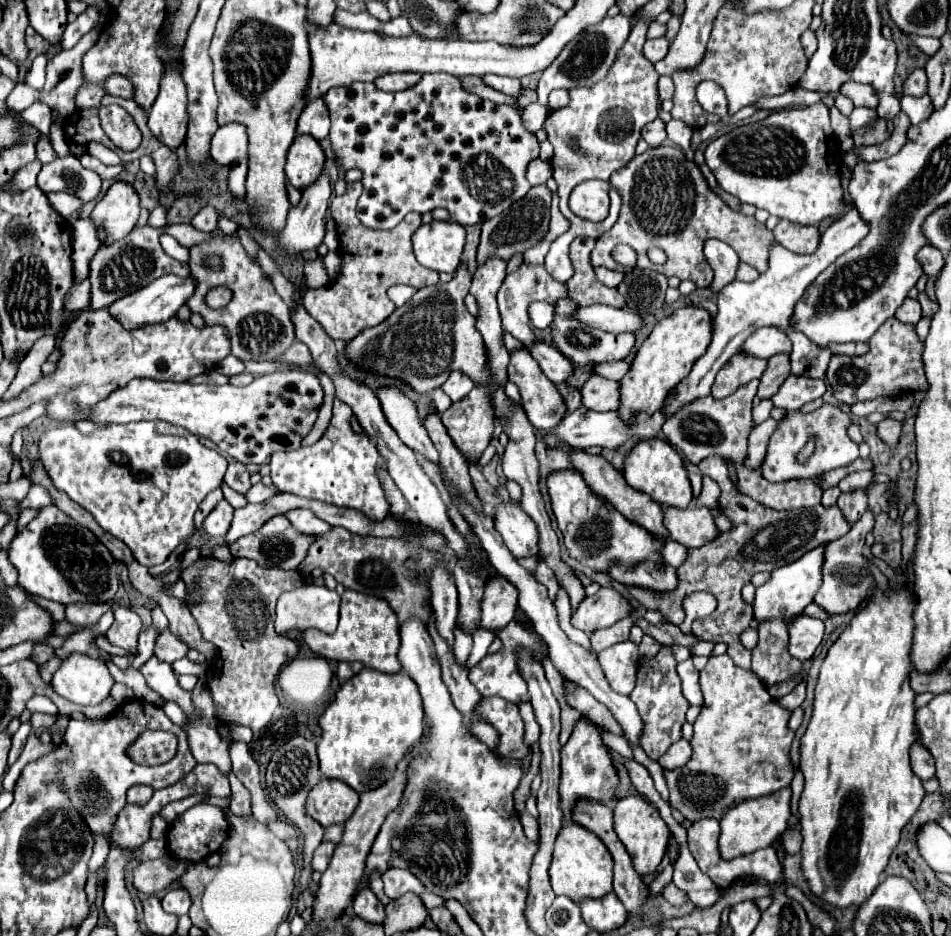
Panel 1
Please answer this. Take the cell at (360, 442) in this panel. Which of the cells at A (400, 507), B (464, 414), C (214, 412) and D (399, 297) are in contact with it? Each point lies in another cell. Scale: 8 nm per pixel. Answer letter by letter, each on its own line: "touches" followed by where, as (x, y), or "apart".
A: touches (382, 488)
B: apart
C: touches (281, 450)
D: apart

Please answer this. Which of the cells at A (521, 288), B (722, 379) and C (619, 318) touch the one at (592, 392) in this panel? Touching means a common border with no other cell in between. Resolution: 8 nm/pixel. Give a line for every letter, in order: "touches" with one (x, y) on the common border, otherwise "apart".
A: apart
B: apart
C: apart

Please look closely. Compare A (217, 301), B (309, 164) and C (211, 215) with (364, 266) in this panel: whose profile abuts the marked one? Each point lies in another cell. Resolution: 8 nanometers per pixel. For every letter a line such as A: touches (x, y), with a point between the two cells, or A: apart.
A: apart
B: apart
C: apart

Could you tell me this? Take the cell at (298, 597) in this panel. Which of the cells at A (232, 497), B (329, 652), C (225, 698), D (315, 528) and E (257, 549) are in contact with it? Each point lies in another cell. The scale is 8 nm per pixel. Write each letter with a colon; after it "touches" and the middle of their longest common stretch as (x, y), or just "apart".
A: apart
B: touches (337, 624)
C: touches (275, 606)
D: apart
E: apart

